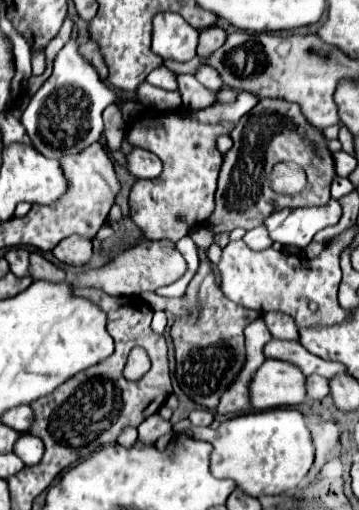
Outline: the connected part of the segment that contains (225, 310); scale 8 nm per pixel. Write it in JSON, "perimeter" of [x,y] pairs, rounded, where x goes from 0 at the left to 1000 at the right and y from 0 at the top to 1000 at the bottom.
{"perimeter":[[[554,484],[554,500],[560,500],[554,531],[532,547],[521,575],[515,575],[521,586],[538,590],[532,598],[543,598],[543,606],[554,606],[554,614],[543,614],[543,622],[521,622],[521,625],[499,622],[499,614],[510,614],[510,598],[521,598],[521,590],[448,582],[426,571],[407,571],[393,576],[393,582],[415,594],[429,610],[471,610],[493,622],[487,637],[482,637],[482,669],[487,669],[493,735],[504,739],[504,763],[549,794],[560,794],[582,806],[599,806],[616,775],[660,743],[666,727],[682,716],[682,653],[677,649],[699,629],[710,629],[721,622],[721,614],[710,614],[705,606],[682,606],[677,598],[632,586],[621,578],[610,555],[599,551],[588,516],[577,508],[577,492]]]}

